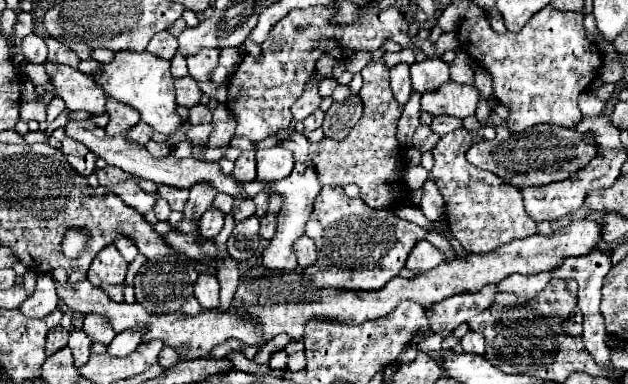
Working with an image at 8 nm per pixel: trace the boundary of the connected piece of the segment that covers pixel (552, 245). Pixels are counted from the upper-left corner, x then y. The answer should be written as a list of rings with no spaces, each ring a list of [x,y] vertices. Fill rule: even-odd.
[[[576,219],[576,221],[570,221],[566,227],[556,229],[552,235],[536,233],[520,241],[506,243],[490,253],[476,253],[476,255],[470,253],[462,259],[446,261],[436,269],[420,273],[412,279],[404,279],[398,275],[394,277],[394,281],[388,281],[380,291],[374,291],[374,293],[354,291],[354,289],[346,291],[346,289],[334,289],[334,287],[330,289],[316,287],[312,281],[304,277],[304,271],[300,267],[296,267],[294,271],[276,271],[276,269],[266,269],[262,265],[254,265],[252,269],[246,269],[242,273],[236,297],[226,311],[220,311],[218,307],[202,309],[202,313],[196,317],[190,317],[184,313],[150,315],[138,303],[132,303],[132,305],[114,303],[100,287],[94,287],[88,279],[80,283],[66,283],[66,285],[56,283],[56,293],[72,313],[82,313],[82,315],[108,313],[116,333],[142,327],[146,329],[144,341],[162,339],[166,345],[174,347],[180,353],[180,359],[206,359],[210,357],[210,351],[216,345],[232,337],[252,347],[262,347],[280,333],[286,333],[292,341],[302,341],[306,323],[312,319],[360,325],[364,321],[388,315],[404,299],[416,301],[420,305],[428,305],[428,303],[444,301],[458,293],[478,293],[488,283],[498,283],[512,273],[536,275],[542,271],[550,271],[556,265],[560,265],[566,257],[582,257],[590,253],[590,249],[594,249],[598,241],[600,241],[598,223],[590,219]]]

